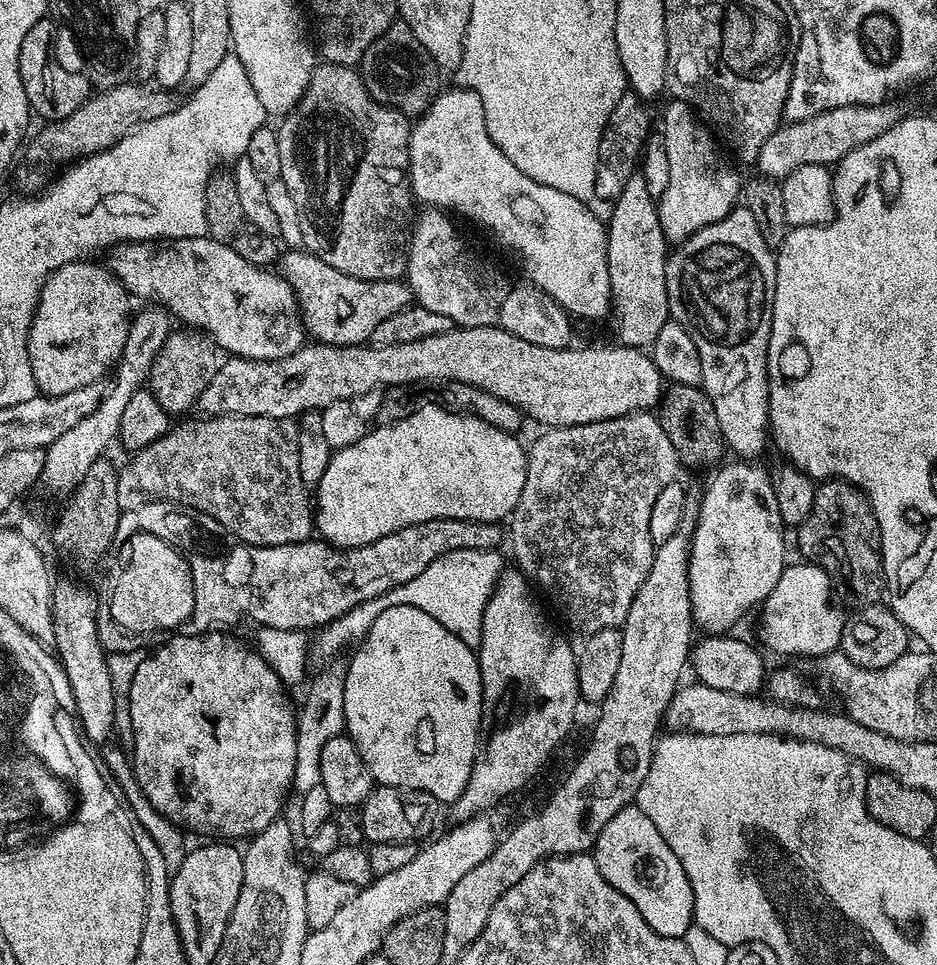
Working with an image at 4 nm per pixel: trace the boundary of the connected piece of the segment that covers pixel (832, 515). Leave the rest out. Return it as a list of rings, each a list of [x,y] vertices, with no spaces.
[[[839,478],[835,480],[825,480],[819,485],[814,494],[814,506],[812,513],[798,525],[800,532],[800,548],[805,552],[807,559],[824,569],[829,576],[833,577],[837,585],[844,584],[844,588],[852,596],[857,596],[861,605],[877,603],[881,599],[880,595],[885,595],[886,581],[884,579],[884,555],[880,549],[880,531],[876,515],[872,509],[872,504],[867,496],[855,488],[852,484],[847,484]]]

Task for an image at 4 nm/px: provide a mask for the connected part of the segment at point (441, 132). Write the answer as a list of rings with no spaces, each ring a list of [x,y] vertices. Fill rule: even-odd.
[[[452,86],[452,89],[441,91],[433,100],[425,112],[421,112],[415,123],[412,124],[412,133],[408,139],[408,183],[410,191],[417,201],[420,200],[424,206],[432,205],[441,210],[451,210],[453,213],[461,212],[464,216],[469,216],[472,220],[477,220],[480,224],[485,224],[488,228],[493,228],[514,251],[520,255],[520,260],[524,263],[524,272],[529,276],[531,283],[535,287],[543,290],[554,302],[558,302],[564,308],[564,311],[573,317],[581,316],[584,320],[600,320],[606,317],[612,310],[612,290],[610,288],[610,270],[608,269],[608,230],[603,219],[599,220],[594,213],[588,209],[589,205],[581,200],[579,196],[571,196],[562,190],[554,190],[554,186],[542,186],[542,182],[534,182],[534,178],[526,178],[498,146],[490,138],[486,130],[486,118],[482,110],[482,98],[478,94],[466,88]]]

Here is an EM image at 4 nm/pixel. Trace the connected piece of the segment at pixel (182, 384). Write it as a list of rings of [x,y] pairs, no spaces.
[[[173,330],[168,333],[166,342],[162,342],[162,350],[158,350],[158,354],[152,363],[152,369],[148,371],[148,379],[146,387],[149,392],[154,394],[154,398],[158,400],[158,406],[162,406],[162,410],[168,412],[169,417],[176,418],[179,412],[192,412],[196,407],[198,398],[202,394],[202,390],[206,390],[206,386],[210,382],[210,378],[214,378],[218,367],[218,349],[211,339],[205,333],[199,330]]]

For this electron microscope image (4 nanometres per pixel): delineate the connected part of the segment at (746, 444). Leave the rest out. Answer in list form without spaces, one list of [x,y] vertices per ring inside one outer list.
[[[745,206],[732,209],[726,218],[698,230],[691,238],[684,241],[669,255],[666,266],[666,294],[668,295],[668,311],[671,319],[677,320],[683,328],[694,338],[694,346],[698,346],[698,358],[702,358],[702,385],[704,393],[710,398],[714,406],[714,414],[718,414],[720,435],[729,449],[737,452],[737,457],[745,461],[755,461],[755,456],[764,452],[764,447],[770,444],[770,429],[768,427],[768,343],[770,342],[770,326],[772,325],[772,303],[774,302],[774,286],[776,285],[776,258],[773,249],[763,241],[761,231],[754,222],[754,217]]]

